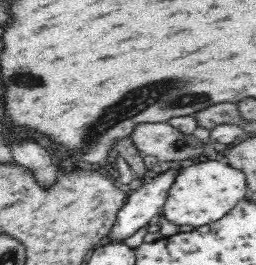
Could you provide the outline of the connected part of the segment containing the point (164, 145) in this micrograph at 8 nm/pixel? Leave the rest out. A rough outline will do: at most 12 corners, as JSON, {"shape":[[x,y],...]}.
{"shape":[[167,122],[139,123],[131,140],[159,163],[197,159],[207,144]]}

